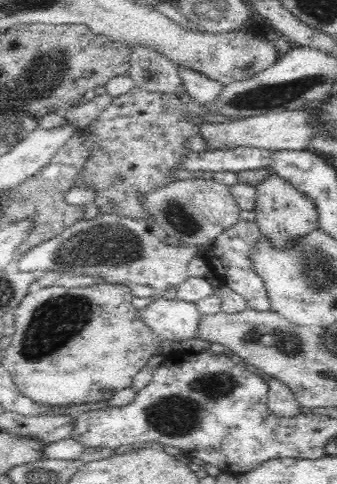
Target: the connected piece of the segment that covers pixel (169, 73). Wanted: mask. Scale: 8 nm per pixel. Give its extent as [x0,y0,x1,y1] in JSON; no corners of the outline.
[128,46,185,96]

